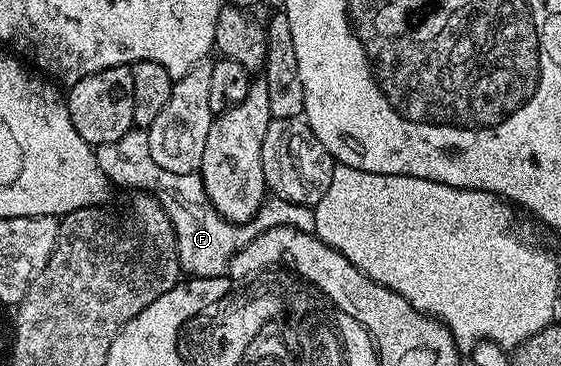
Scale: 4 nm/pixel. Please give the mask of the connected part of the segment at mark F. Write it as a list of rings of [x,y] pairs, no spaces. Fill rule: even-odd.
[[[148,129],[129,130],[119,136],[115,144],[96,147],[95,153],[99,160],[99,168],[103,168],[103,174],[114,187],[130,186],[130,191],[157,196],[177,233],[177,259],[182,271],[194,278],[222,277],[230,268],[233,257],[247,244],[255,241],[263,231],[271,228],[290,226],[299,232],[313,234],[313,207],[288,202],[276,196],[266,197],[252,222],[234,224],[225,221],[210,204],[200,173],[167,172],[167,168],[159,168],[159,164],[155,164],[155,159],[151,156]]]

